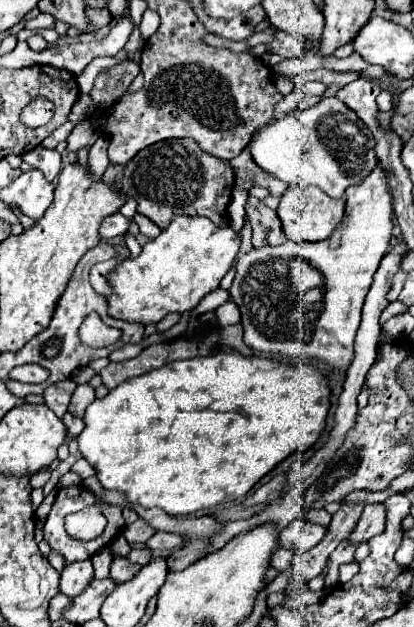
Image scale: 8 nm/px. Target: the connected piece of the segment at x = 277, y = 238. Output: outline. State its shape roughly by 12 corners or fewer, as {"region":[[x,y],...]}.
{"region":[[250,197],[246,215],[252,223],[252,245],[288,241],[276,211]]}

